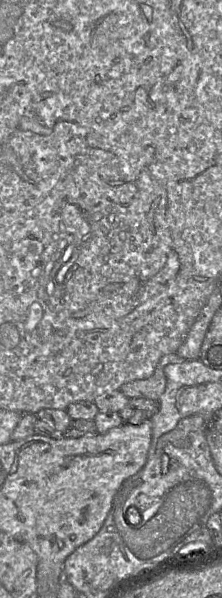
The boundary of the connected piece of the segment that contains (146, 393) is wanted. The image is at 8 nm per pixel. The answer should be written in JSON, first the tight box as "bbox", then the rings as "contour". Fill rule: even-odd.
{"bbox":[120,353,184,401],"contour":[[[176,353],[164,355],[157,364],[152,376],[147,379],[127,382],[121,386],[120,391],[129,399],[148,398],[159,401],[166,388],[165,366],[181,363],[184,360]]]}

